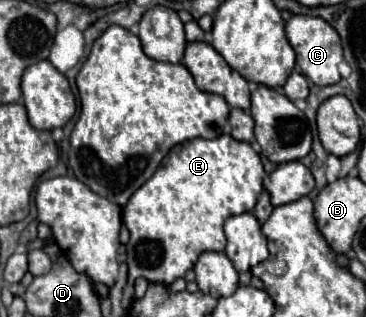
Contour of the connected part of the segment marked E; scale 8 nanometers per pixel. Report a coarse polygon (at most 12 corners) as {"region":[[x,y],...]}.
{"region":[[222,135],[174,145],[122,209],[128,281],[170,285],[264,167]]}

